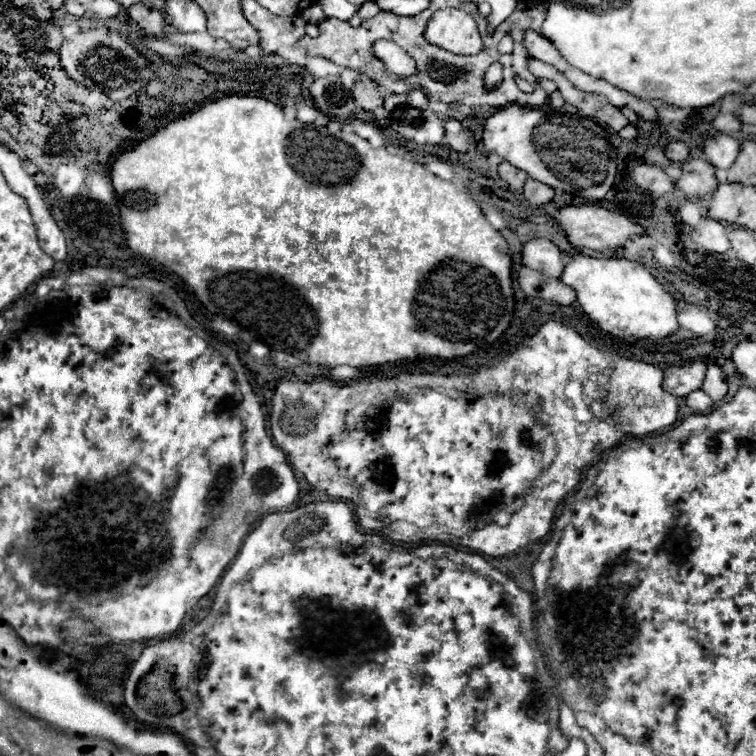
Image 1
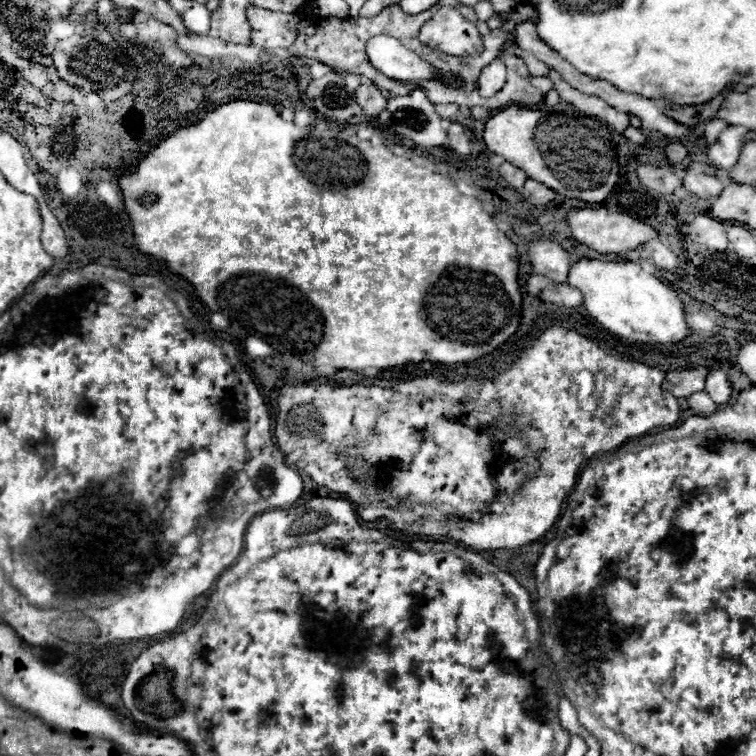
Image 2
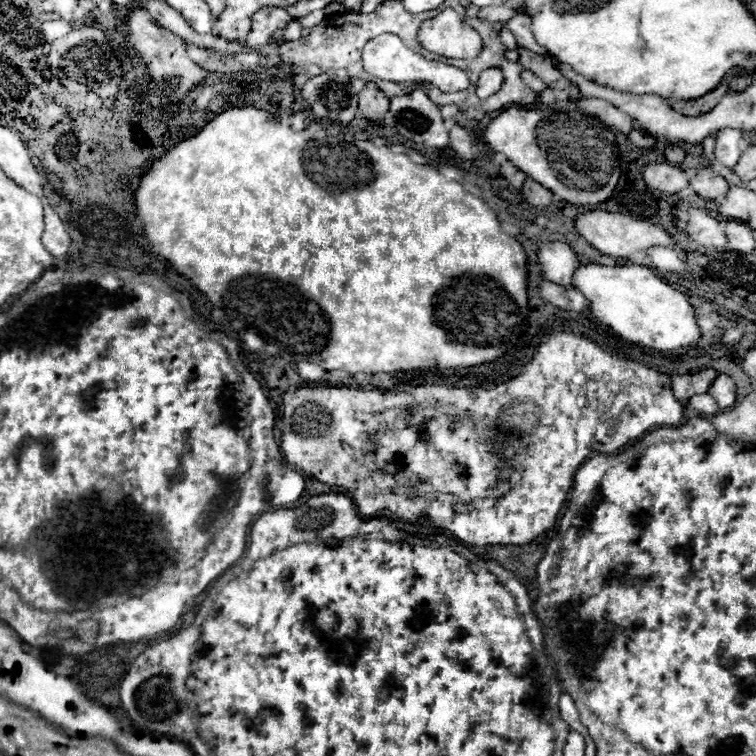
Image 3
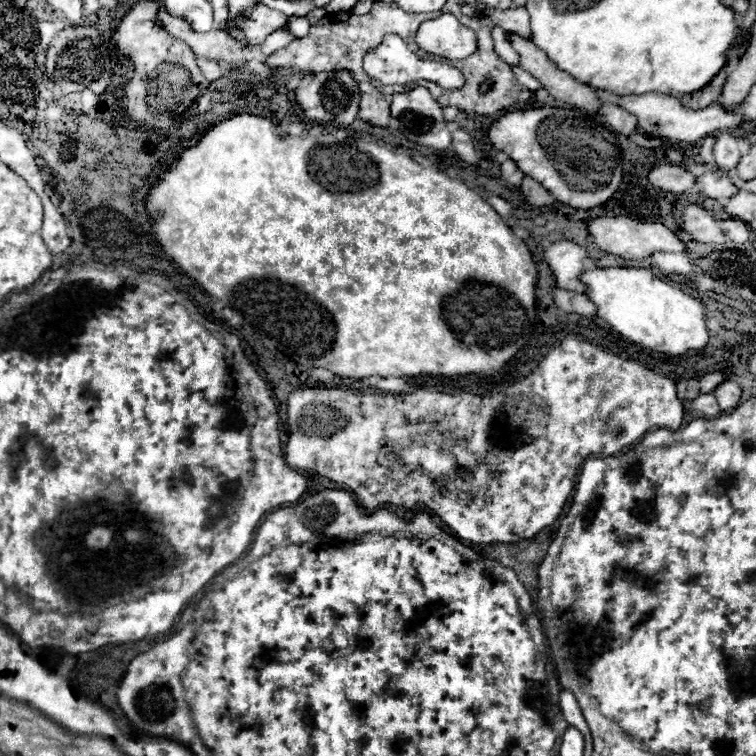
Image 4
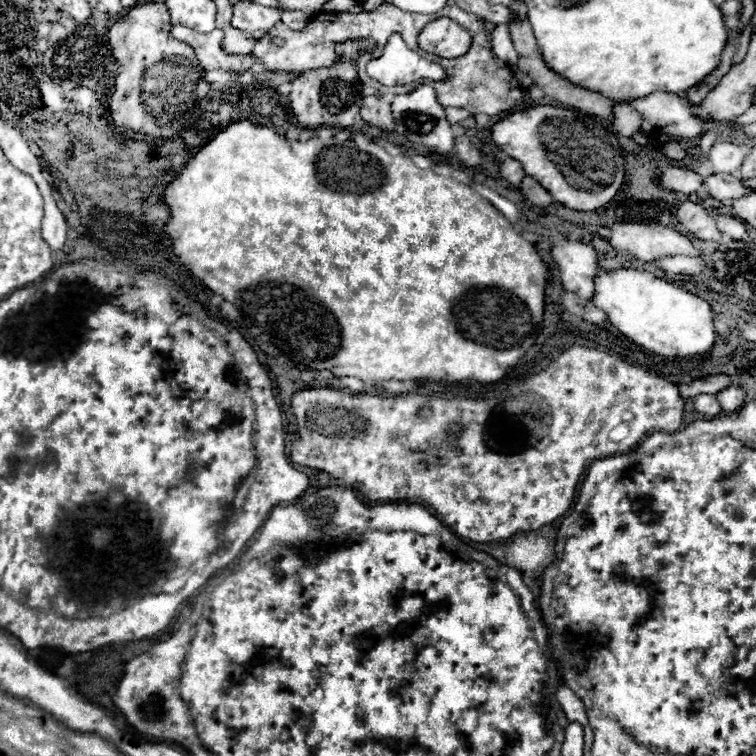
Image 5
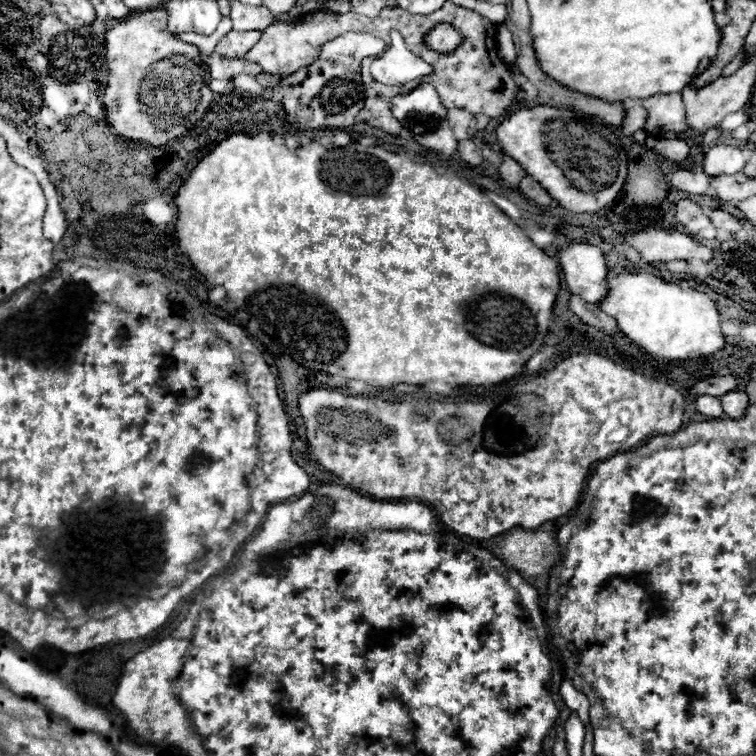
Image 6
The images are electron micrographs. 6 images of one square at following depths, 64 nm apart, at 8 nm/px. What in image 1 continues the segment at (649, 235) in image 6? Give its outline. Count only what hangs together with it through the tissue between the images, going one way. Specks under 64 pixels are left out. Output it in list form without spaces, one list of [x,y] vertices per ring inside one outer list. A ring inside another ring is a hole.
[[[564,206],[558,210],[558,214],[554,216],[558,220],[558,224],[564,228],[568,242],[572,246],[584,246],[584,248],[592,248],[592,250],[616,250],[620,246],[626,244],[626,240],[634,238],[634,236],[646,236],[646,228],[632,222],[630,218],[626,218],[624,214],[616,214],[610,212],[602,206]]]

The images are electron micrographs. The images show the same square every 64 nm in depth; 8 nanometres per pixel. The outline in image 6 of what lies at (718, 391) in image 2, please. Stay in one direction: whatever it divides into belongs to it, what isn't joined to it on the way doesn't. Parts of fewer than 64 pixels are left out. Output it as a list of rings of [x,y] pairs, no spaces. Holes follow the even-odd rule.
[[[734,390],[734,392],[730,392],[730,394],[724,394],[724,396],[720,398],[720,402],[722,402],[722,406],[724,406],[724,412],[726,412],[730,418],[740,418],[740,416],[744,416],[746,408],[750,406],[748,396],[746,396],[746,392],[742,392],[742,390]]]

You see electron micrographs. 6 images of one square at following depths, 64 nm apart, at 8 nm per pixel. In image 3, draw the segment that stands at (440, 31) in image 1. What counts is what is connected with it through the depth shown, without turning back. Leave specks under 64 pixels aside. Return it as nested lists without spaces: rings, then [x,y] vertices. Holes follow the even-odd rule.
[[[450,8],[436,18],[422,22],[418,30],[418,42],[422,48],[446,56],[446,58],[476,58],[482,50],[478,32],[464,24],[464,20]]]

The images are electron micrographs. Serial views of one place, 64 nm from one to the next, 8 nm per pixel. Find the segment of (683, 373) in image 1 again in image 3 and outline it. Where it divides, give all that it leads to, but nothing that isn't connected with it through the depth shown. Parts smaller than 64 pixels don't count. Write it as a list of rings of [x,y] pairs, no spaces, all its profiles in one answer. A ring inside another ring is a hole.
[[[702,370],[698,374],[686,374],[686,376],[672,376],[672,388],[674,388],[674,396],[678,400],[688,400],[694,394],[702,394],[708,392],[712,382],[718,378],[716,370]]]

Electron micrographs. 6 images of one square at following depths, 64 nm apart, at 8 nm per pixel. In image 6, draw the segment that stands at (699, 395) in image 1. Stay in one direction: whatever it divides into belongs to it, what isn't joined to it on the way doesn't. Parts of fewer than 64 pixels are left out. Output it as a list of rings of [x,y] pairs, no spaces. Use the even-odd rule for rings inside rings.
[[[698,396],[696,410],[706,416],[712,416],[712,418],[720,418],[724,414],[720,398],[716,398],[716,396]]]

